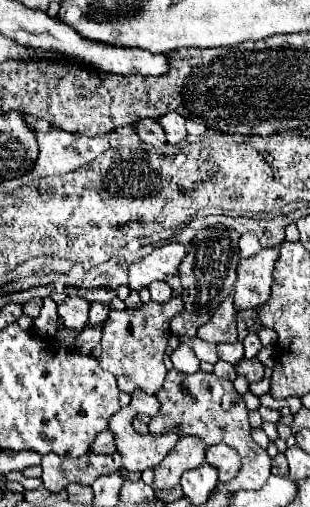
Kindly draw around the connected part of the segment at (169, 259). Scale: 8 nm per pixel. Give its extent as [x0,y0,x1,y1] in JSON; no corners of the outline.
[129,242,185,290]

